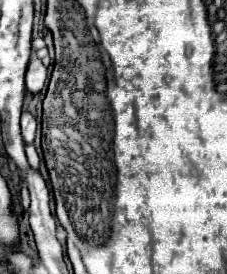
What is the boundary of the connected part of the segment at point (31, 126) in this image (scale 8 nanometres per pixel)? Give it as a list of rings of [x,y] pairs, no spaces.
[[[23,112],[23,116],[21,116],[21,132],[23,132],[23,140],[25,140],[27,144],[33,142],[33,138],[35,138],[35,128],[37,128],[35,118],[33,118],[29,112]]]

